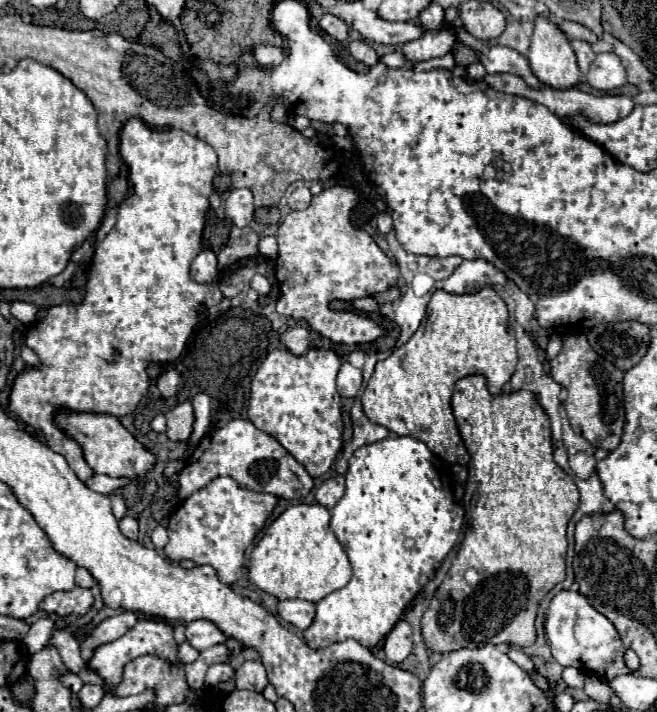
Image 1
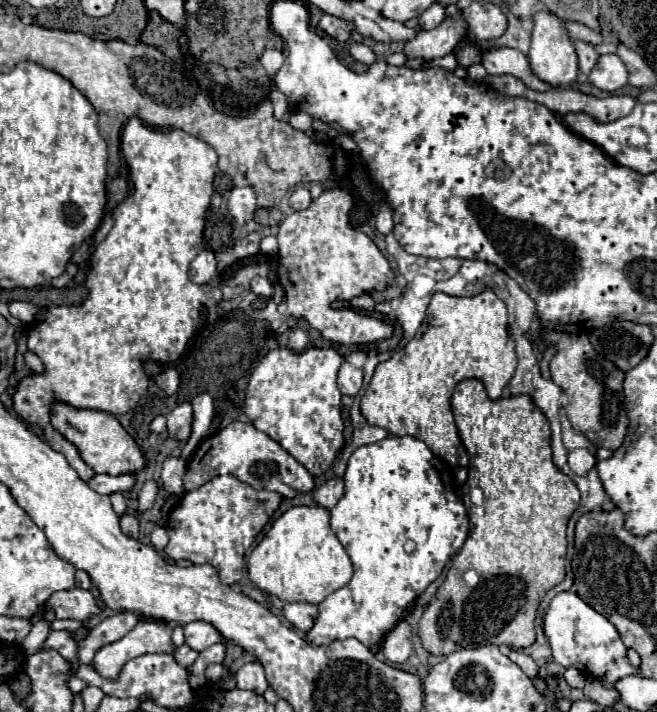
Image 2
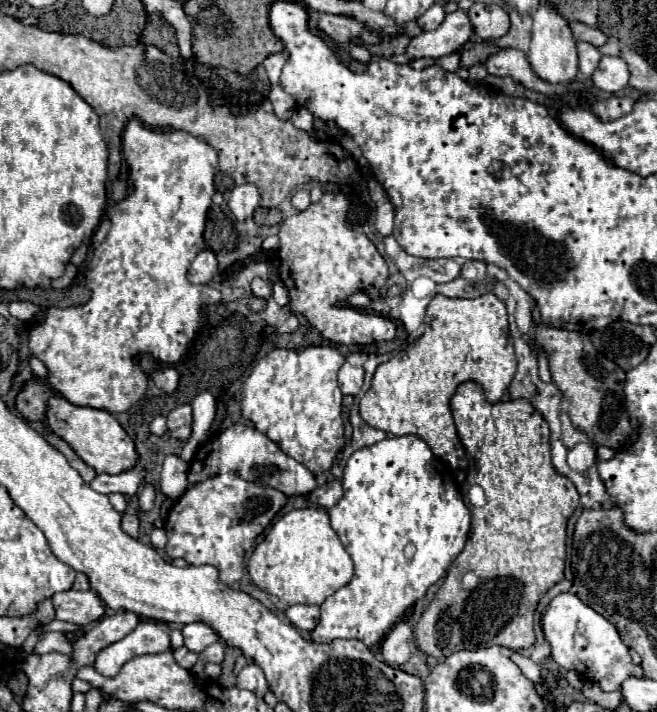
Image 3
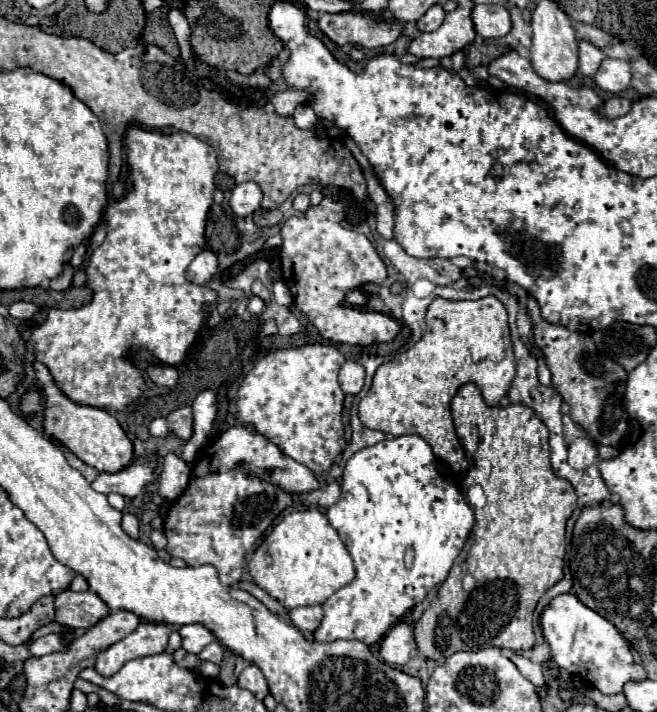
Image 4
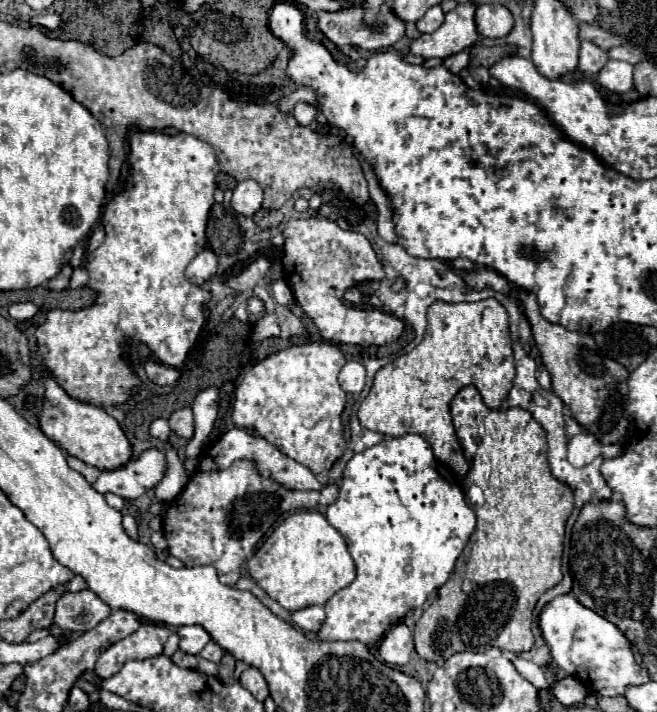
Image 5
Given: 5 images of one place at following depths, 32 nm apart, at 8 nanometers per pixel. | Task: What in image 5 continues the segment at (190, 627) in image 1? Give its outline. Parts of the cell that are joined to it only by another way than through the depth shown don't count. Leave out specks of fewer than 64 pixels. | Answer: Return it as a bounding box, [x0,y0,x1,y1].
[176,626,212,656]

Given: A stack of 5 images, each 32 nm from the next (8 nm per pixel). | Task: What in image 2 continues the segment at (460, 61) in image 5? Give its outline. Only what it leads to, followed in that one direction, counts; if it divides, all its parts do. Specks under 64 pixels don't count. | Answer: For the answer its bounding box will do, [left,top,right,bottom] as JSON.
[426,54,458,70]

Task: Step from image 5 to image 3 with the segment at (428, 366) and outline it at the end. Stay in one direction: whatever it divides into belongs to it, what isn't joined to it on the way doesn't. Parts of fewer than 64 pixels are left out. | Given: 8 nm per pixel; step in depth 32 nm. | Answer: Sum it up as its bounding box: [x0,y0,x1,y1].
[360,294,516,470]

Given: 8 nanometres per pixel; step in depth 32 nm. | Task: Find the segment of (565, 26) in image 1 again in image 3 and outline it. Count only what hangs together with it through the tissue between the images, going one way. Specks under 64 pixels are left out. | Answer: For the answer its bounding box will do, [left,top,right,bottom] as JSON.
[570,22,608,48]

